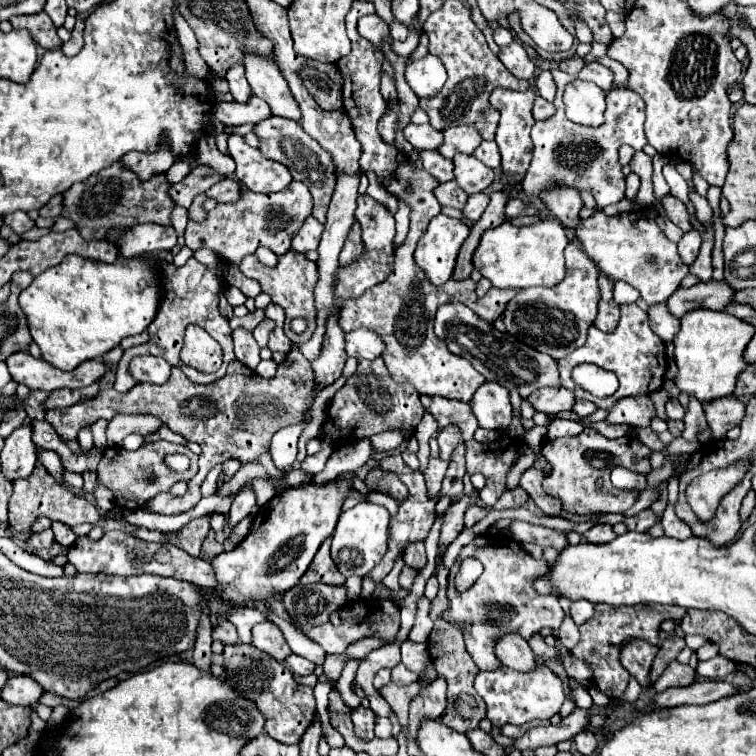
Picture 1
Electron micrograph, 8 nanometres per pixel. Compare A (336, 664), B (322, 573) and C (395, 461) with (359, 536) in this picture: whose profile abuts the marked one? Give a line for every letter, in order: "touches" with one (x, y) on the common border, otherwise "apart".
A: apart
B: touches (334, 561)
C: touches (387, 547)

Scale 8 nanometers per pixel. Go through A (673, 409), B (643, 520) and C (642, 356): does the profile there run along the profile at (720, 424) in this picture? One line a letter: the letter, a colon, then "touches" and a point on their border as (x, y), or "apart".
A: apart
B: apart
C: apart

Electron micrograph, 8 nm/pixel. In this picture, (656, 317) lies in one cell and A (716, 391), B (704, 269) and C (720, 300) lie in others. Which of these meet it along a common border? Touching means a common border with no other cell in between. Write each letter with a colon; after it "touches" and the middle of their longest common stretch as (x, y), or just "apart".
A: touches (678, 330)
B: apart
C: touches (670, 311)

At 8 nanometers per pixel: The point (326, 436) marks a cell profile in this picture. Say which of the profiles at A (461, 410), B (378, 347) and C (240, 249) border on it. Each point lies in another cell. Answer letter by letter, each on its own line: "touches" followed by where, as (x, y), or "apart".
A: touches (421, 403)
B: touches (369, 359)
C: apart

